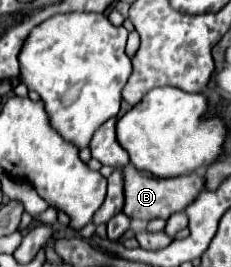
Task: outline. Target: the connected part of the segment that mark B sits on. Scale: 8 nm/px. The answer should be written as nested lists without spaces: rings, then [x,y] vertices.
[[[131,164],[125,166],[123,174],[125,174],[123,214],[127,214],[129,218],[139,218],[139,220],[153,220],[153,218],[167,220],[173,212],[183,212],[205,190],[205,178],[199,174],[185,174],[177,178],[157,178],[149,172],[137,170]]]

